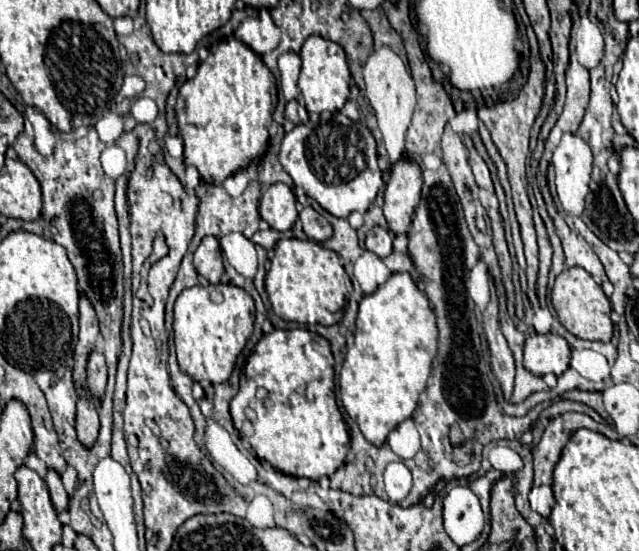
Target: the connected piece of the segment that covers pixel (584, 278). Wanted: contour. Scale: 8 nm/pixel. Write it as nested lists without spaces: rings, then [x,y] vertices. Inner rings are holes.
[[[580,266],[568,268],[558,274],[552,288],[552,306],[558,314],[560,324],[570,334],[584,340],[600,340],[600,342],[608,342],[612,338],[614,324],[610,320],[610,312],[612,312],[610,300],[604,296],[600,284],[596,284],[586,270],[580,270]]]

